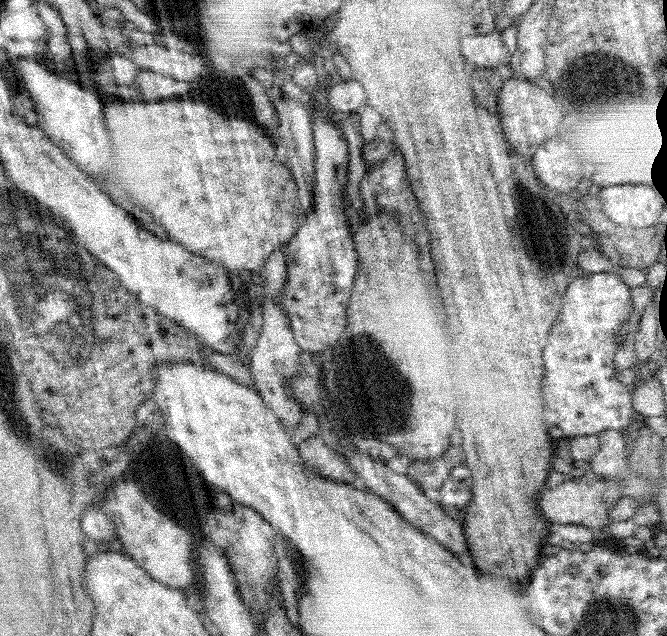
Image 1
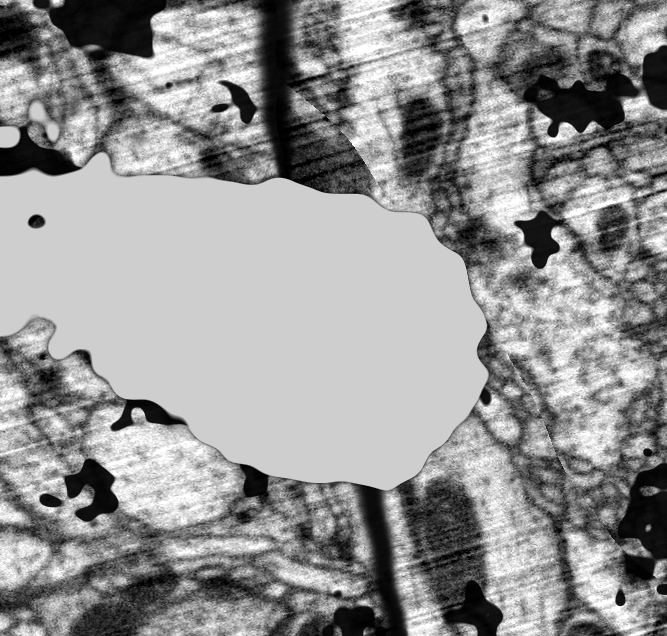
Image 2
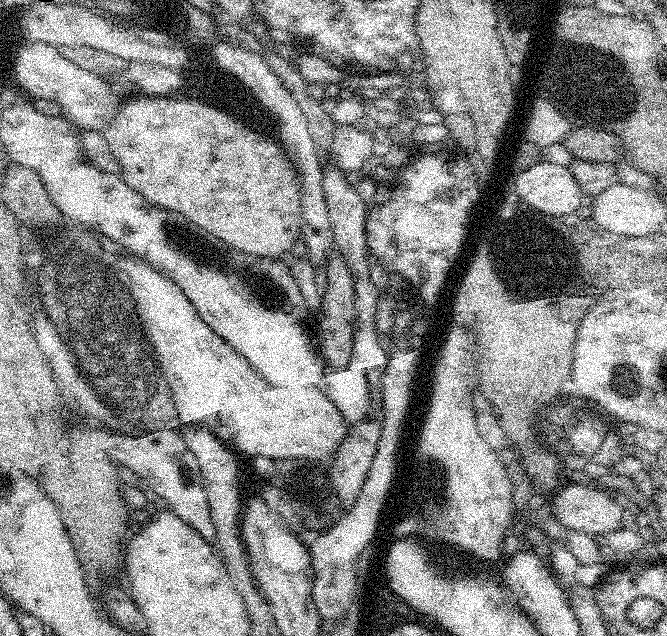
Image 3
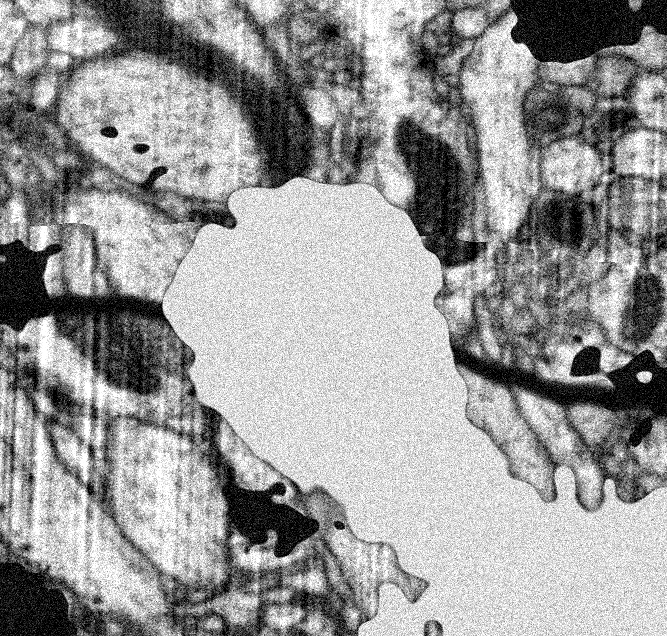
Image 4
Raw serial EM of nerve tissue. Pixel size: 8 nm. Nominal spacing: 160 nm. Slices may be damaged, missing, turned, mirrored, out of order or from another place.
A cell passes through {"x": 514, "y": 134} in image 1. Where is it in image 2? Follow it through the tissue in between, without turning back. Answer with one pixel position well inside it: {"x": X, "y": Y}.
{"x": 570, "y": 11}

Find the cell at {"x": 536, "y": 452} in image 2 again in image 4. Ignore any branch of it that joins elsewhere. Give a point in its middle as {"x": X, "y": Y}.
{"x": 595, "y": 419}

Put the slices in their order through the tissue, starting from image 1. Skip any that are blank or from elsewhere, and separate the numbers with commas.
1, 3, 4, 2

